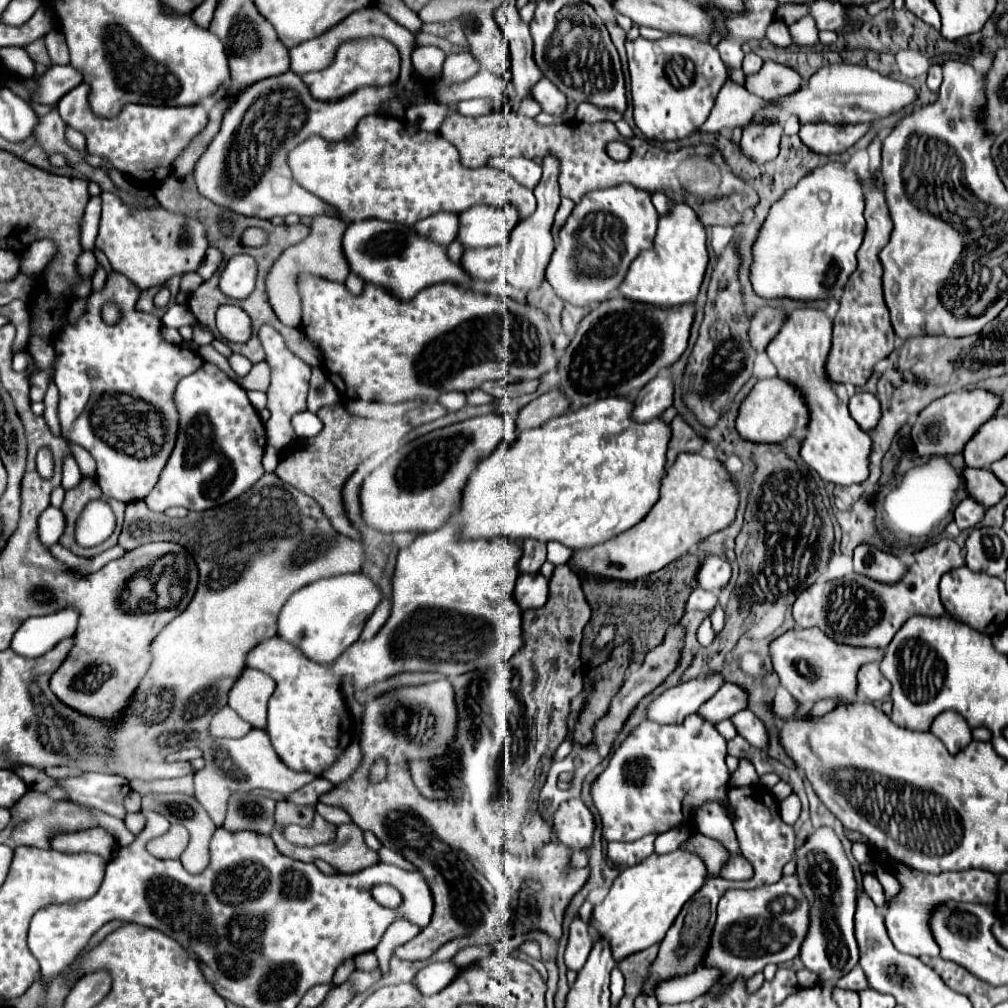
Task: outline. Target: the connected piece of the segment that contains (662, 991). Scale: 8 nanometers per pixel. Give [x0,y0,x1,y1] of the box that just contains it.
[653,969,719,1003]

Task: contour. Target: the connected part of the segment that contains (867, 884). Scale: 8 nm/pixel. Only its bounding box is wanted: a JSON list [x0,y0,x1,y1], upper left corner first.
[863,873,891,909]

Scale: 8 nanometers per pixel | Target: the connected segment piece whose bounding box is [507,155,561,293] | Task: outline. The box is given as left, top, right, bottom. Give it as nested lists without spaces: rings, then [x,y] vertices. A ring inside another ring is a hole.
[[[547,155],[543,157],[543,177],[539,181],[539,185],[535,187],[535,197],[537,197],[537,211],[519,221],[517,227],[513,229],[509,241],[507,241],[507,269],[511,275],[511,285],[515,287],[523,287],[525,293],[529,293],[531,289],[537,289],[543,281],[545,281],[545,269],[551,261],[551,253],[555,251],[555,243],[551,237],[551,225],[553,225],[553,217],[555,211],[561,203],[561,193],[559,193],[559,159],[555,155]]]

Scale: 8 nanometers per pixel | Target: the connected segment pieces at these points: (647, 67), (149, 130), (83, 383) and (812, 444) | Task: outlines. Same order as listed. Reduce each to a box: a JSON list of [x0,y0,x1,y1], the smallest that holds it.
[[627,35,727,141],[57,83,207,189],[55,273,203,503],[767,309,871,485]]

